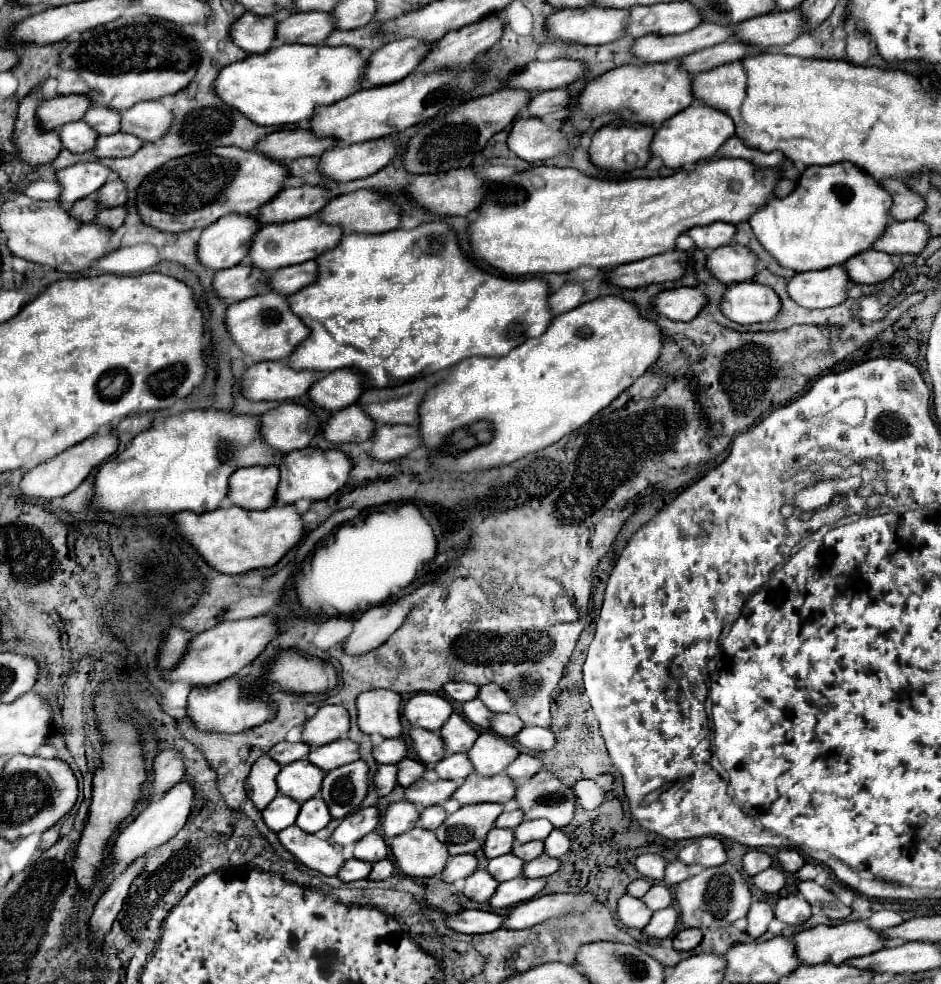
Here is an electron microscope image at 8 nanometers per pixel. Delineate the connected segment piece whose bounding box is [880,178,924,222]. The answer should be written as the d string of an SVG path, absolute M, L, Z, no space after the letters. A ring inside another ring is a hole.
M888 178L882 180L880 186L884 190L890 192L892 196L892 208L890 208L890 218L892 216L902 216L902 218L892 218L894 222L904 222L904 220L912 220L920 216L920 210L924 210L924 198L918 196L916 192L912 192L910 188L904 186L904 182Z

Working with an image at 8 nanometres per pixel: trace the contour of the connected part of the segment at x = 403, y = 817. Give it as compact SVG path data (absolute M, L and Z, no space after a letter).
M398 800L388 804L380 816L380 826L384 836L392 838L396 834L412 830L418 824L418 816L420 816L418 808L412 806L408 800Z

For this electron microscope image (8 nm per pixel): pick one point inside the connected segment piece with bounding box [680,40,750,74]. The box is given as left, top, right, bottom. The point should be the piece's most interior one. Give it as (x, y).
(709, 58)

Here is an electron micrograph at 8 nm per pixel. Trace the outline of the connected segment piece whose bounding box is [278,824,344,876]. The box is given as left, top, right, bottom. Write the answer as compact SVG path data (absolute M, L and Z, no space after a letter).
M296 824L280 830L278 840L298 862L324 876L336 876L340 866L344 864L340 850L330 840L322 840L316 834L308 834Z

